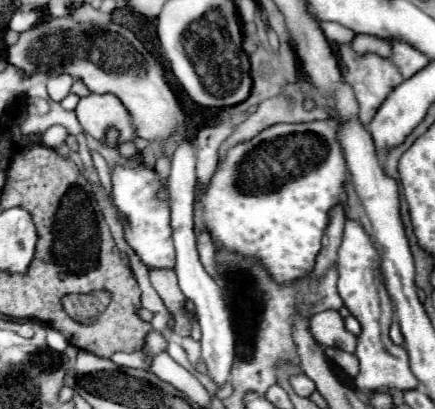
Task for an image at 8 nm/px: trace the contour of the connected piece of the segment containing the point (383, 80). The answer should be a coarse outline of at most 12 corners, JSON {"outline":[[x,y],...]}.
{"outline":[[338,45],[342,81],[354,89],[358,119],[370,123],[388,91],[404,81],[376,53]]}

